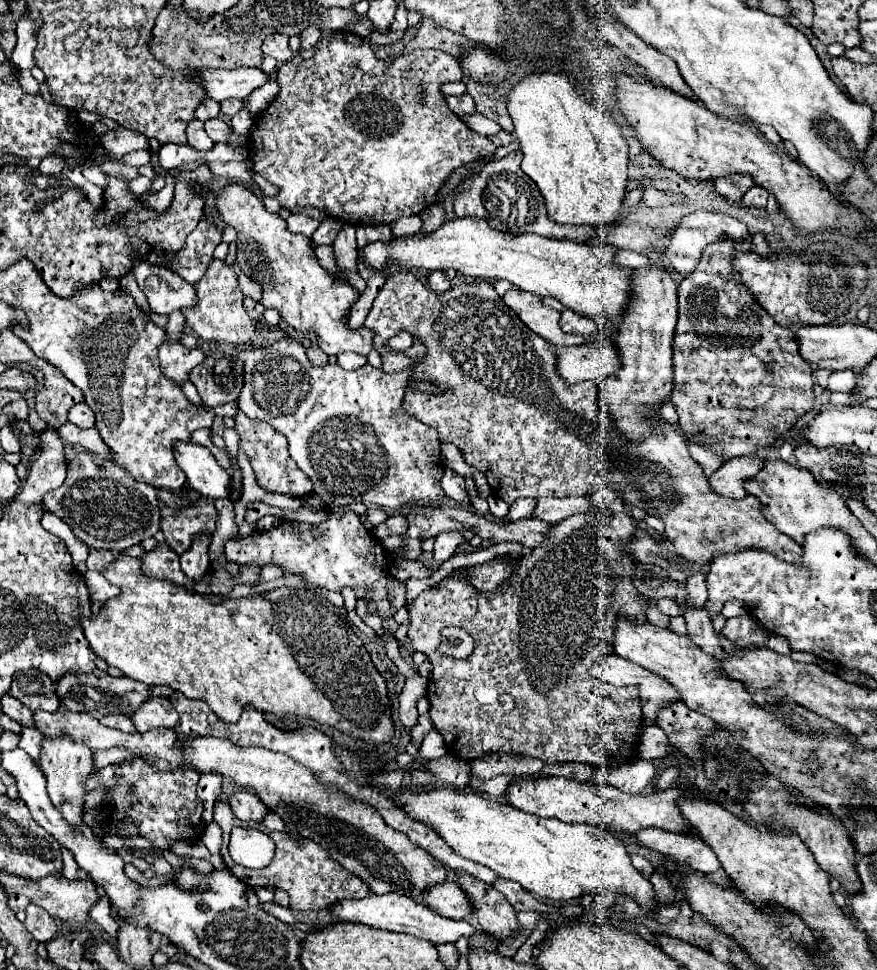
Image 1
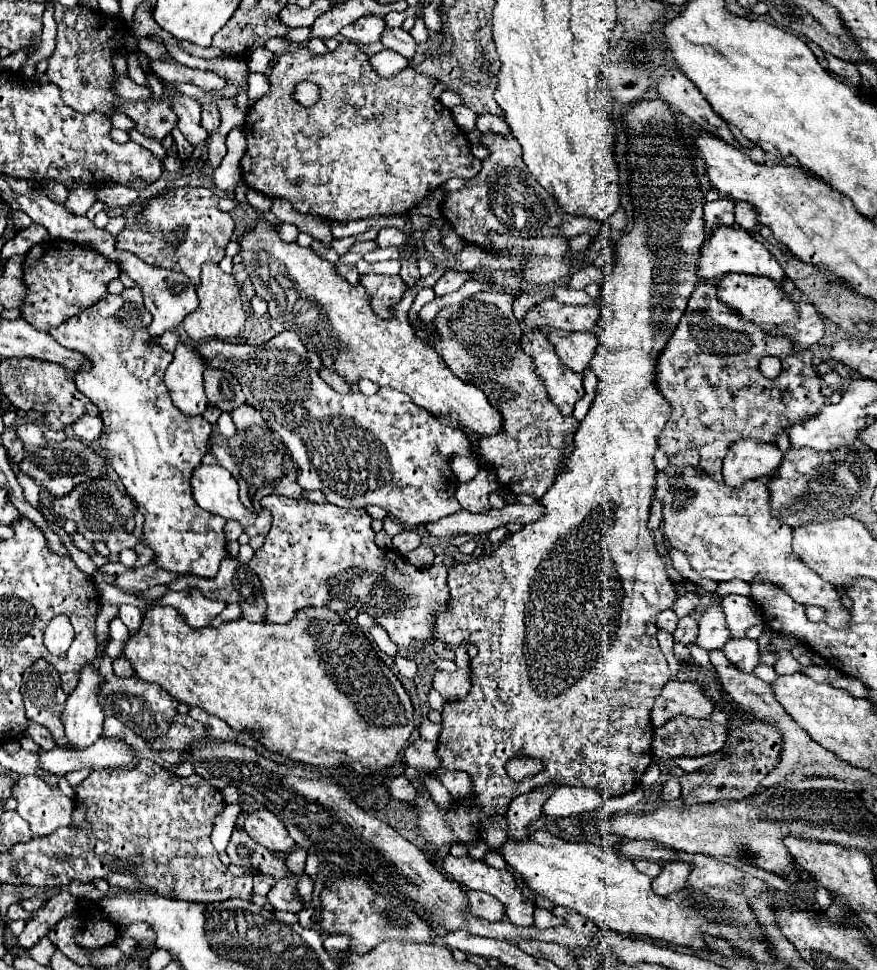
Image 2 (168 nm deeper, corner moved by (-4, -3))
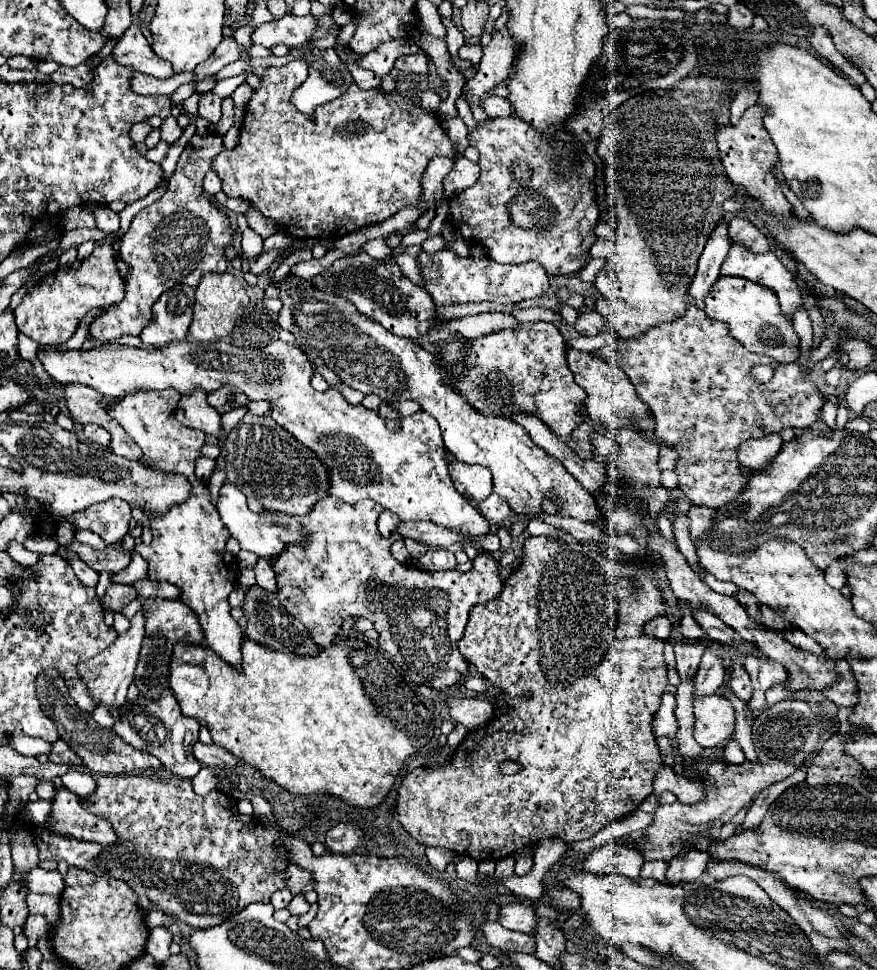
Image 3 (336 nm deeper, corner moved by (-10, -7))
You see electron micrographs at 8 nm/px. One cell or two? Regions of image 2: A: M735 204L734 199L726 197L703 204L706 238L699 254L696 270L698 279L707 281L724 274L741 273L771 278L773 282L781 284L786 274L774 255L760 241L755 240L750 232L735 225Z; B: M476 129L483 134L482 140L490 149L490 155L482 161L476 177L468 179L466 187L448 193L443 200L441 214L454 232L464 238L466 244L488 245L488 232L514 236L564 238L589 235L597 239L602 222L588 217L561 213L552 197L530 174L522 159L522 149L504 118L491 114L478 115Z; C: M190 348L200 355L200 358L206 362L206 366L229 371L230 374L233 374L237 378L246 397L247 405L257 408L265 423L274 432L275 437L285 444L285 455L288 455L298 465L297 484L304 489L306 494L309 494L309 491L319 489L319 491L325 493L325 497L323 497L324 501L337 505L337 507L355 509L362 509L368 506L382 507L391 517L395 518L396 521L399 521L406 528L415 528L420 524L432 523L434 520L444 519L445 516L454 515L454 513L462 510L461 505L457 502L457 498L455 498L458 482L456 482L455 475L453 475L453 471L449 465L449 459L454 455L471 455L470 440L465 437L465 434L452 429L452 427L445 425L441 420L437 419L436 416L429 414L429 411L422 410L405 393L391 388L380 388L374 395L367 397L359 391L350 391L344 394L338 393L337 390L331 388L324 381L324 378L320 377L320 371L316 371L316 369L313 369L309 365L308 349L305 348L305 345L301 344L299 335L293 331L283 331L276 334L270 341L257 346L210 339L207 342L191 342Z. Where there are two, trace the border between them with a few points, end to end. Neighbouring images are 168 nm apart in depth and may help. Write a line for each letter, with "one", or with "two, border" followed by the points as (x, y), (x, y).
A: two, border (734, 225), (716, 226), (706, 234)
B: two, border (483, 134), (497, 134), (510, 134)
C: one

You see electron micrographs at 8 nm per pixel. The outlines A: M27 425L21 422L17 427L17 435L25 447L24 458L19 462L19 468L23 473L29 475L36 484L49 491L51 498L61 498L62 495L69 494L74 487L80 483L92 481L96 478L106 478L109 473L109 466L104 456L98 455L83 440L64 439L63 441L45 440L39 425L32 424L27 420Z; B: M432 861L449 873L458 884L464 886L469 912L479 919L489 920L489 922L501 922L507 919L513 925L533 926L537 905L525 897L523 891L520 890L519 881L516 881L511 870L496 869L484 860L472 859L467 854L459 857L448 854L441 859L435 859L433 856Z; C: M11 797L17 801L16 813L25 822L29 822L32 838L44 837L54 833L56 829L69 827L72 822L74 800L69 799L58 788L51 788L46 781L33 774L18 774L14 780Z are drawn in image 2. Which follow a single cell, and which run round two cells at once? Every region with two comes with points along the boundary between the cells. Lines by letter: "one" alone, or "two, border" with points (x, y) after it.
A: one
B: two, border (465, 889), (475, 888), (492, 894), (504, 906), (506, 918)
C: one

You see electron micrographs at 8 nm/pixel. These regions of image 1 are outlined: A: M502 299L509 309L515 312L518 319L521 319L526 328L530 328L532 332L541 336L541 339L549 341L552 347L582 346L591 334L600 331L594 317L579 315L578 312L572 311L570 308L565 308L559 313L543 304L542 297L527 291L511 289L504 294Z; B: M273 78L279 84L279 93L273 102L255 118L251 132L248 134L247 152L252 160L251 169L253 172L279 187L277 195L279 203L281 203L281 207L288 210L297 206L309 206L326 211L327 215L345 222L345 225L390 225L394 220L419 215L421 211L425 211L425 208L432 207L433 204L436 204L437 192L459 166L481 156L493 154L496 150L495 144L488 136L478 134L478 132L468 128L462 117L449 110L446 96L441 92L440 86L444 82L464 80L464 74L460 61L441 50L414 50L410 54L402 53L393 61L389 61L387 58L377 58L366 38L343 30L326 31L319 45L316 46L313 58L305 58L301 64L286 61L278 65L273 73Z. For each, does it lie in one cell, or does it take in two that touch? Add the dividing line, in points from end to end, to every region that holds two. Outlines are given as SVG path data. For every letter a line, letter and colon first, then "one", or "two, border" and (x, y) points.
A: two, border (560, 313), (557, 322), (562, 329), (568, 333), (582, 335), (586, 338)
B: one

